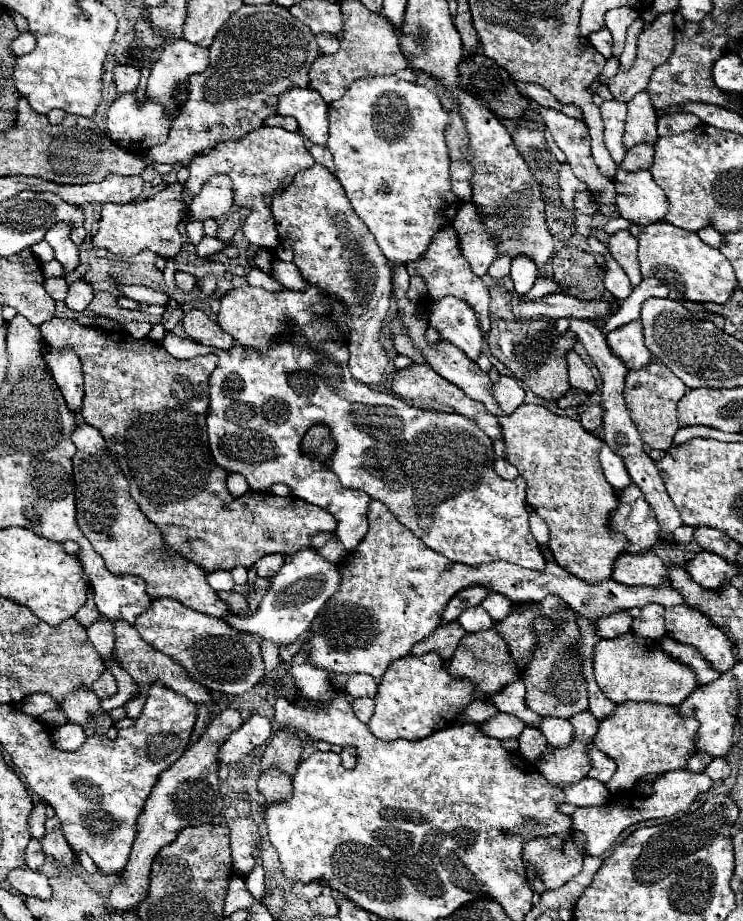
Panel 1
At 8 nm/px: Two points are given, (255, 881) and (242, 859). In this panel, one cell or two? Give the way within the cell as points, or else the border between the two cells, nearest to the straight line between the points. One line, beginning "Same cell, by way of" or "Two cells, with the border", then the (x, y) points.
Two cells, with the border (243, 877), (249, 875), (249, 873), (251, 873), (251, 871), (255, 868), (256, 859), (254, 859), (253, 851), (256, 848), (261, 849)

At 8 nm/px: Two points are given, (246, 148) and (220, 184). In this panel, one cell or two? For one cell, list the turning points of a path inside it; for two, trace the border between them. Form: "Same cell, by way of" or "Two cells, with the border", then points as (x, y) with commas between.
Two cells, with the border (193, 196), (201, 190), (201, 187), (203, 187), (209, 177), (227, 174), (233, 182), (235, 208)

